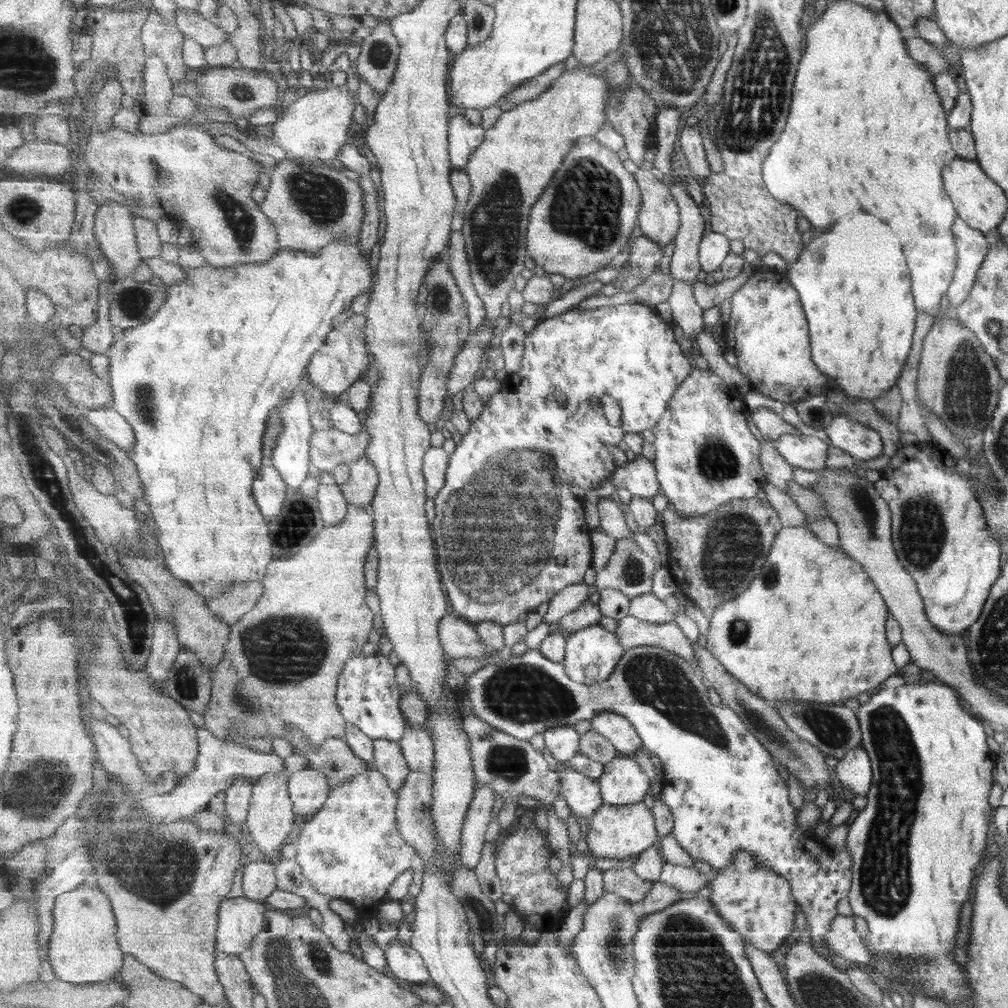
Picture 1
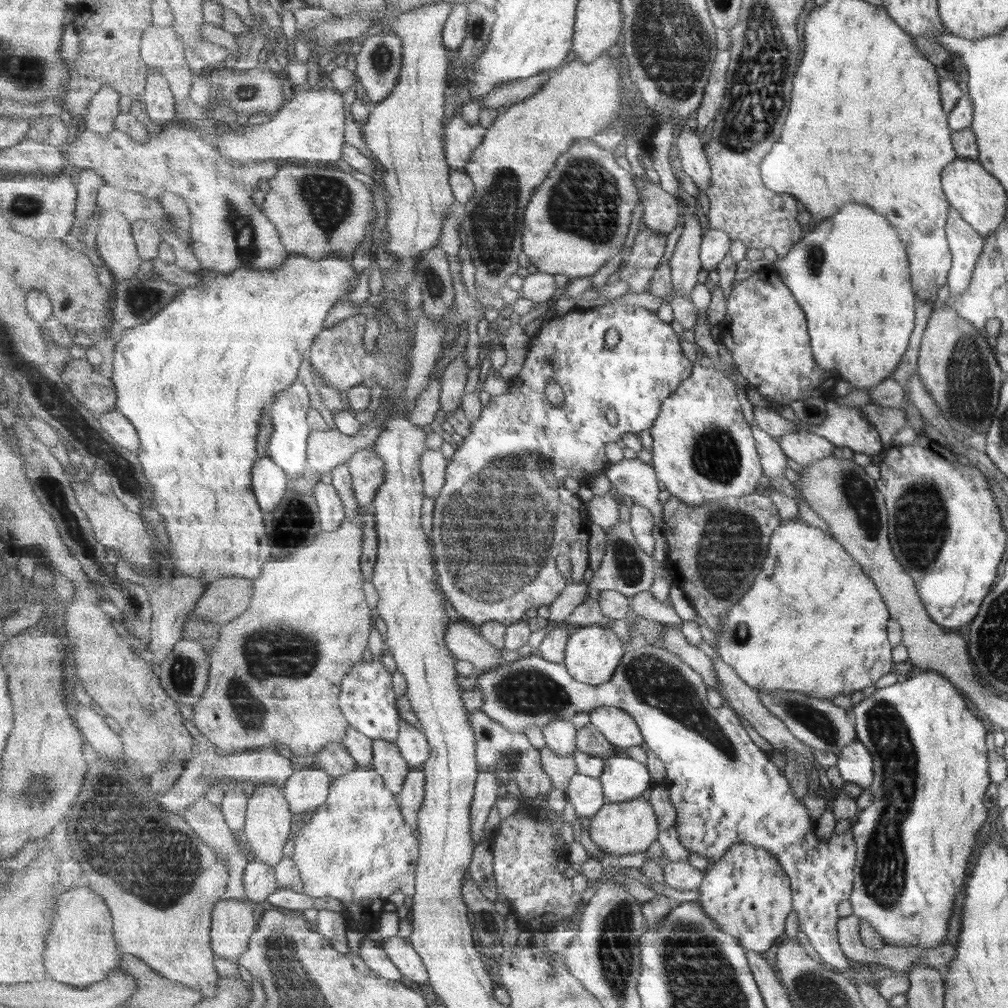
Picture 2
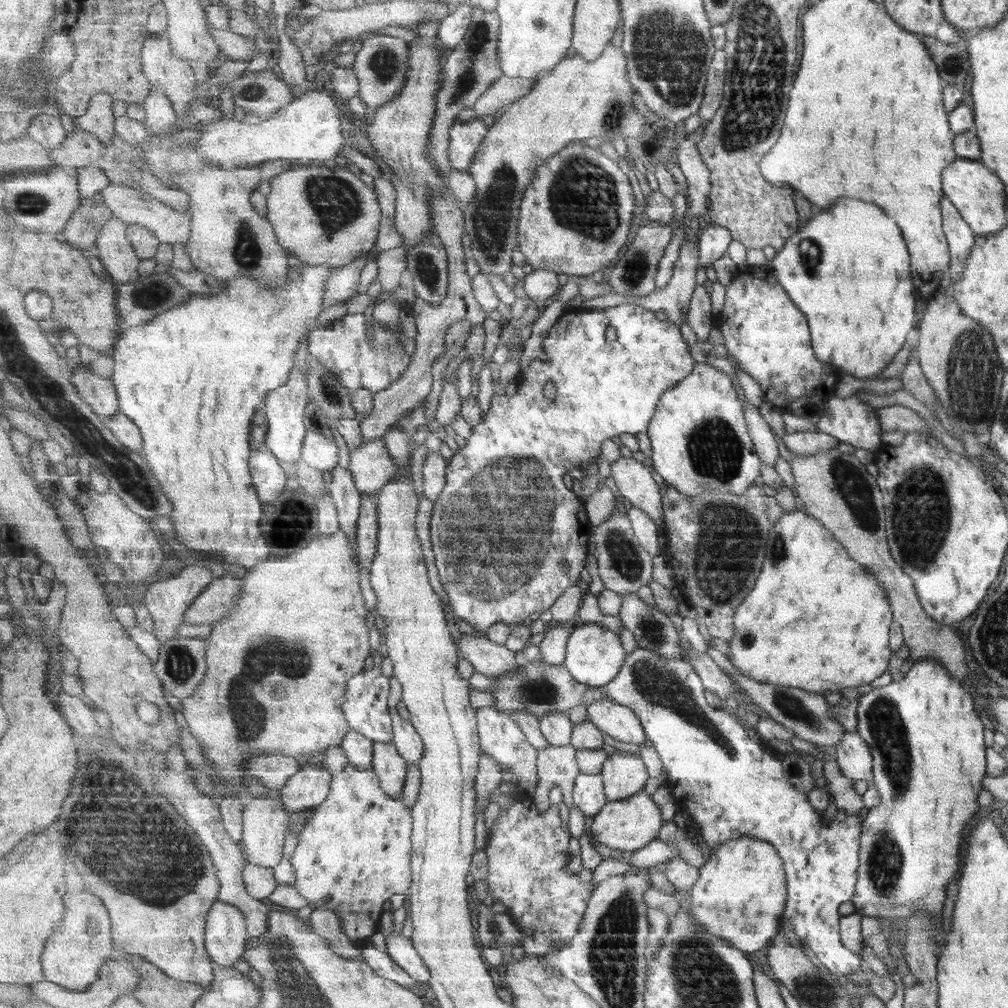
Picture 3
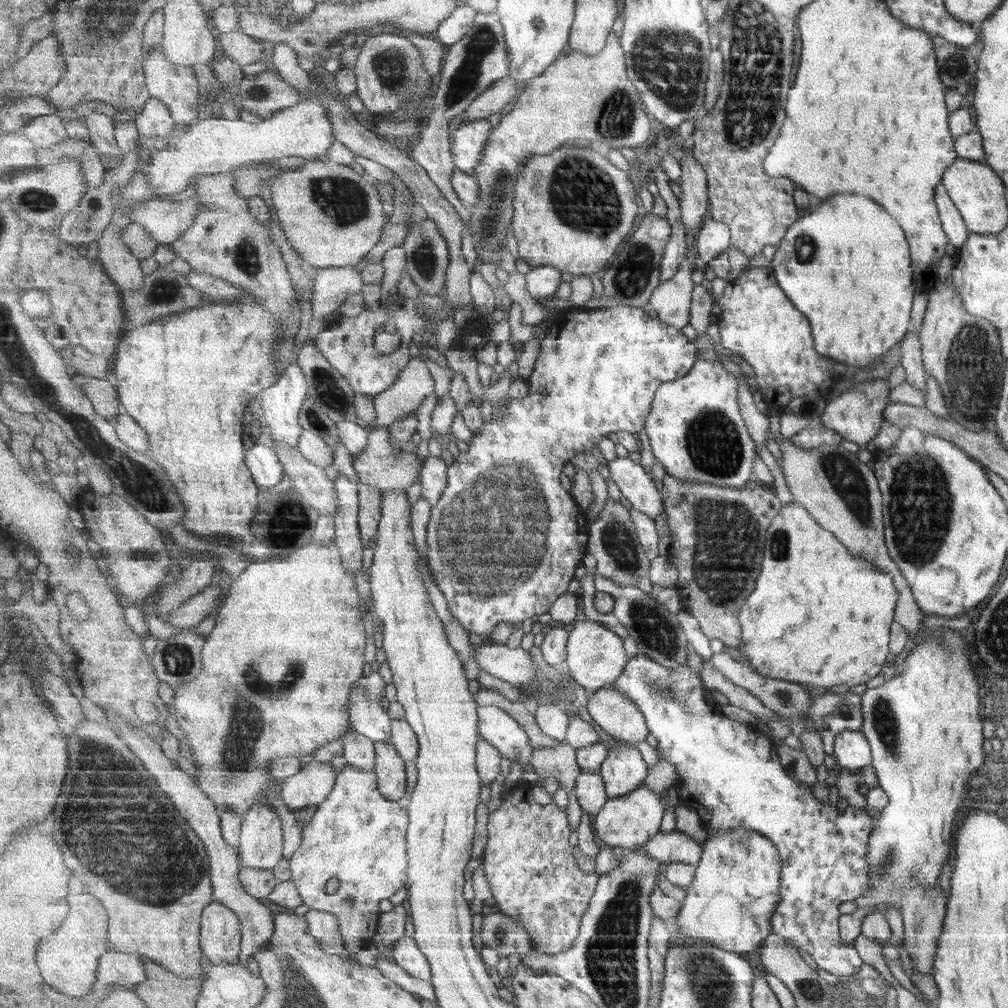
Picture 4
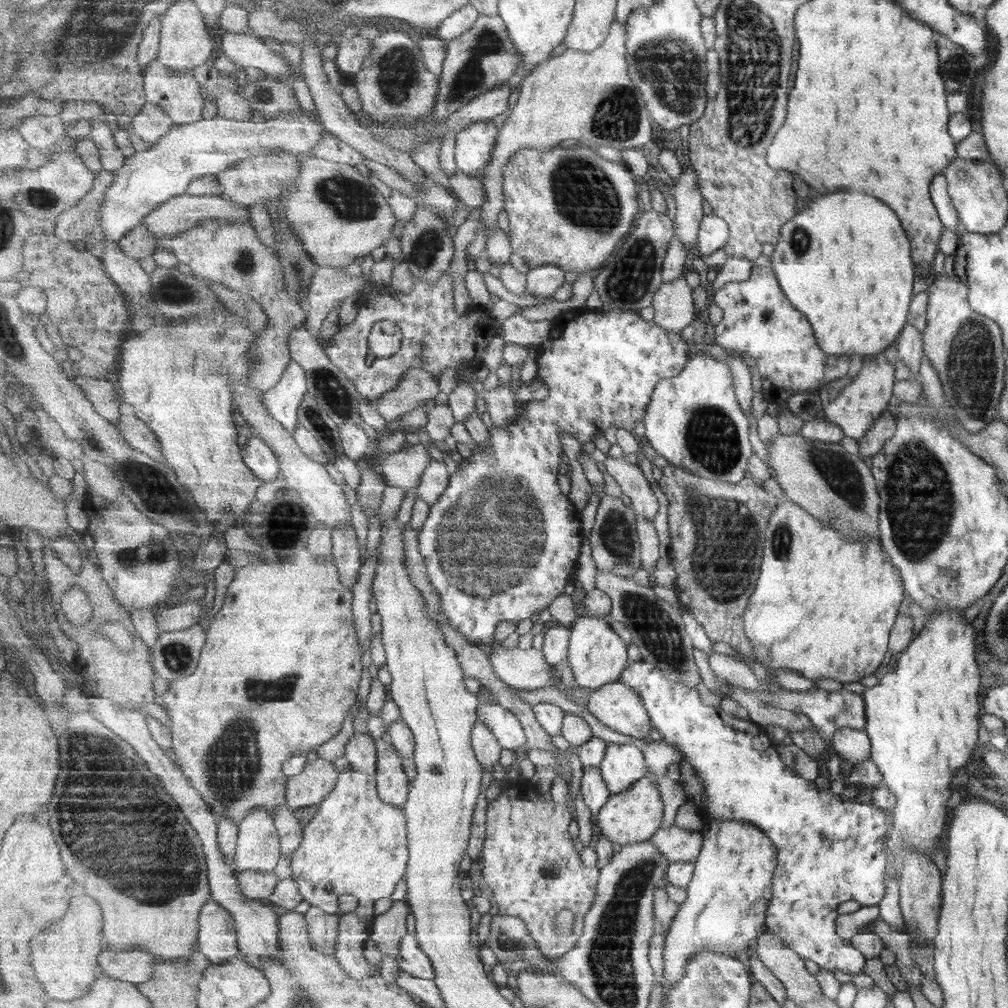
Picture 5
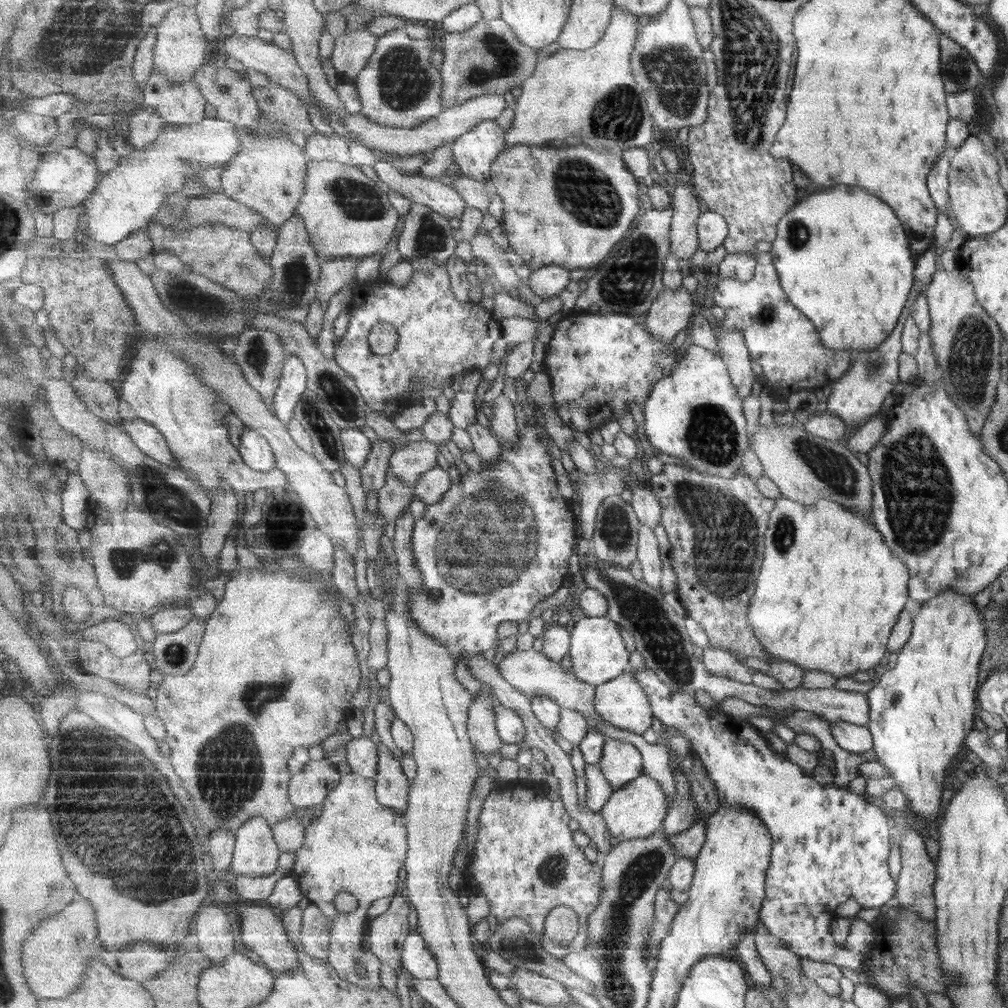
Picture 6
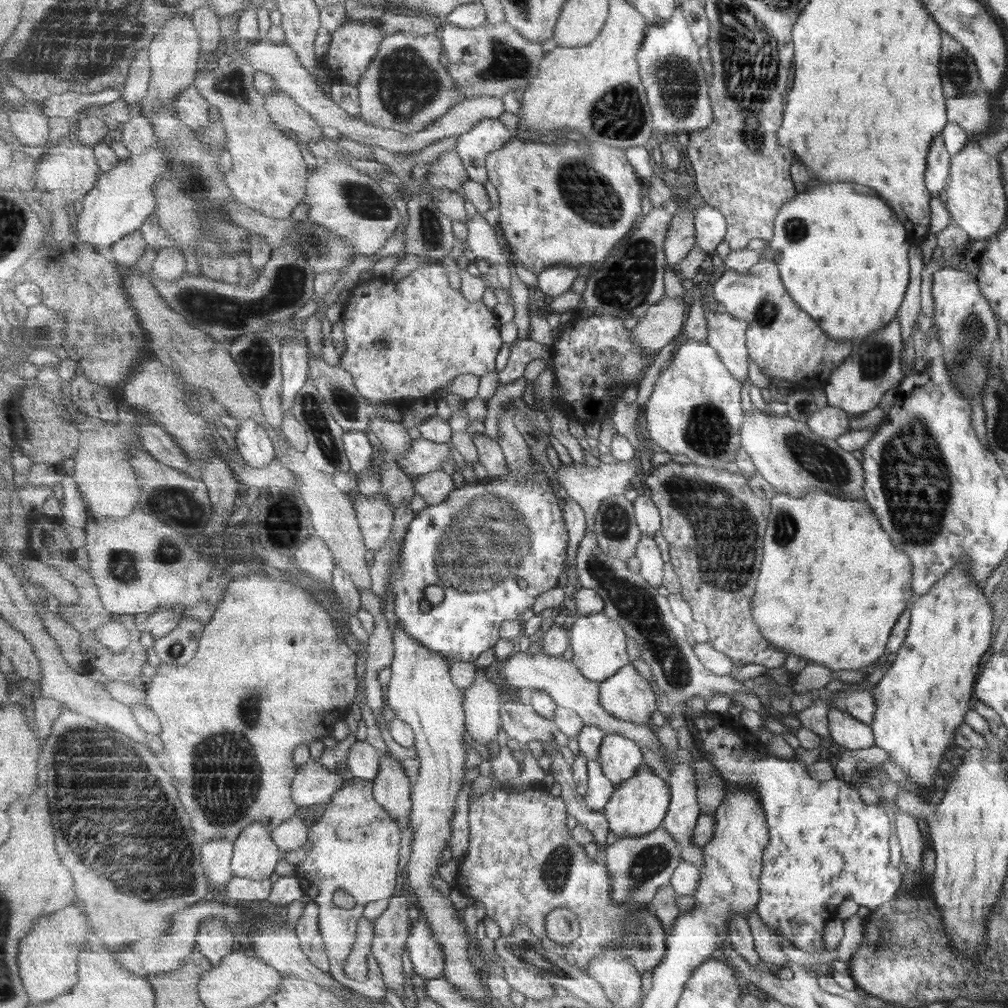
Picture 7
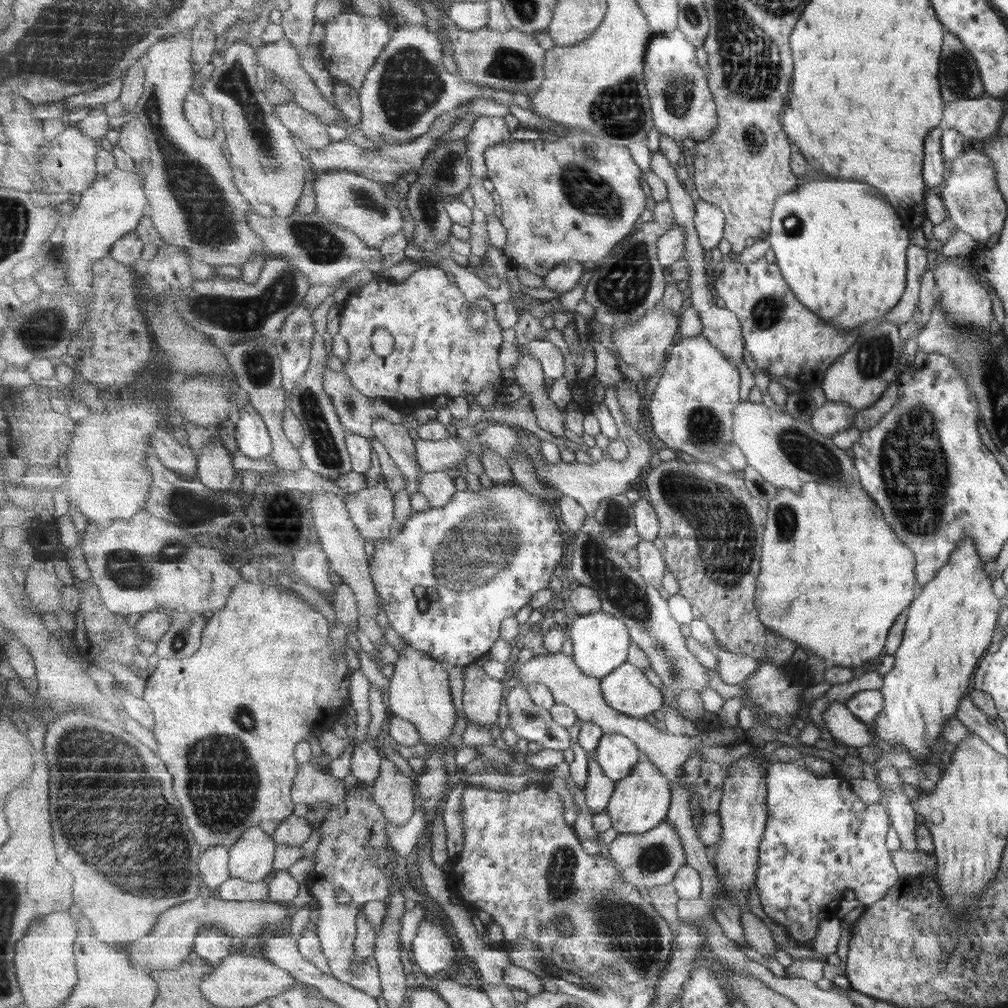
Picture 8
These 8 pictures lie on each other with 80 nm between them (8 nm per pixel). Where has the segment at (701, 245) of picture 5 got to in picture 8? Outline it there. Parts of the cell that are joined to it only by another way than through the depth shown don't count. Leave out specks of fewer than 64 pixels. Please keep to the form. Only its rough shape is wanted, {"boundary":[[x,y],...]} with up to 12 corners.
{"boundary":[[700,198],[695,222],[703,248],[724,239],[726,216]]}

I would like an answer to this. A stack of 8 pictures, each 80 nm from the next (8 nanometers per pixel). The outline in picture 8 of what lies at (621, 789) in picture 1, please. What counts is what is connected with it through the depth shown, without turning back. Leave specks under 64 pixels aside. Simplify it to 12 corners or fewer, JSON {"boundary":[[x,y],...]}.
{"boundary":[[611,732],[596,756],[606,776],[627,778],[644,755],[634,740]]}

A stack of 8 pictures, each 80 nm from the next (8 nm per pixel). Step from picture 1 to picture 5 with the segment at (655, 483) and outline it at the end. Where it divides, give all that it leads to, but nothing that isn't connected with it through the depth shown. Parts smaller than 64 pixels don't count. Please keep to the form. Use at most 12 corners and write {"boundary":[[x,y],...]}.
{"boundary":[[611,456],[606,472],[652,521],[659,500],[637,464]]}

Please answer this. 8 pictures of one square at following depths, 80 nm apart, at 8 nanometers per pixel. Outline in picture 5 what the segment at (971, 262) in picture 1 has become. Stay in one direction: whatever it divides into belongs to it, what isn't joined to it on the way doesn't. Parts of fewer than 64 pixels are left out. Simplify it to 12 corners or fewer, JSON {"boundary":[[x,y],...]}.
{"boundary":[[942,170],[928,191],[940,223],[958,235],[960,222],[947,194]]}

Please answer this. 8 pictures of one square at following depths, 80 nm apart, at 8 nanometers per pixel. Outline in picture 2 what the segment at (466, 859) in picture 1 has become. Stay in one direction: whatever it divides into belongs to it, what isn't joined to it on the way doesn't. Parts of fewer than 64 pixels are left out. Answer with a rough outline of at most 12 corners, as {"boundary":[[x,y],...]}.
{"boundary":[[480,773],[472,806],[473,841],[485,839],[485,824],[499,799],[501,779]]}

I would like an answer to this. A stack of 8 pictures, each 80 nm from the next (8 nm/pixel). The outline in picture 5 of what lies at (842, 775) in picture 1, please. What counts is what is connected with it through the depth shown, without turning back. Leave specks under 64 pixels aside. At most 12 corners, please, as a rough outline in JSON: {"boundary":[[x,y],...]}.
{"boundary":[[838,728],[830,742],[845,763],[868,759],[866,732]]}

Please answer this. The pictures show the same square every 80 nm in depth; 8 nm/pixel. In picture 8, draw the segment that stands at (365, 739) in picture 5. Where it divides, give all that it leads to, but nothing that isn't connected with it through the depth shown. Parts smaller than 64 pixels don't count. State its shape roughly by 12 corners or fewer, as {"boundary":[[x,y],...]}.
{"boundary":[[365,741],[354,748],[353,777],[374,788],[384,760]]}

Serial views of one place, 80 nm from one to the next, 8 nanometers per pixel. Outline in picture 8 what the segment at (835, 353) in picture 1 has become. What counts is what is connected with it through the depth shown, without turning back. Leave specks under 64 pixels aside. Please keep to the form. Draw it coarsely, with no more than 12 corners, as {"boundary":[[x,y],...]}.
{"boundary":[[871,186],[778,196],[769,246],[789,290],[863,329],[905,287],[908,229]]}

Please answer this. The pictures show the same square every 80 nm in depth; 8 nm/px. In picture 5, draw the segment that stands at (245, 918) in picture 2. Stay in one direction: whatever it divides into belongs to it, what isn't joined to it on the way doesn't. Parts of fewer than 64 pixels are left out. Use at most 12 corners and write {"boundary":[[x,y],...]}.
{"boundary":[[201,906],[197,945],[213,965],[240,952],[234,916]]}

